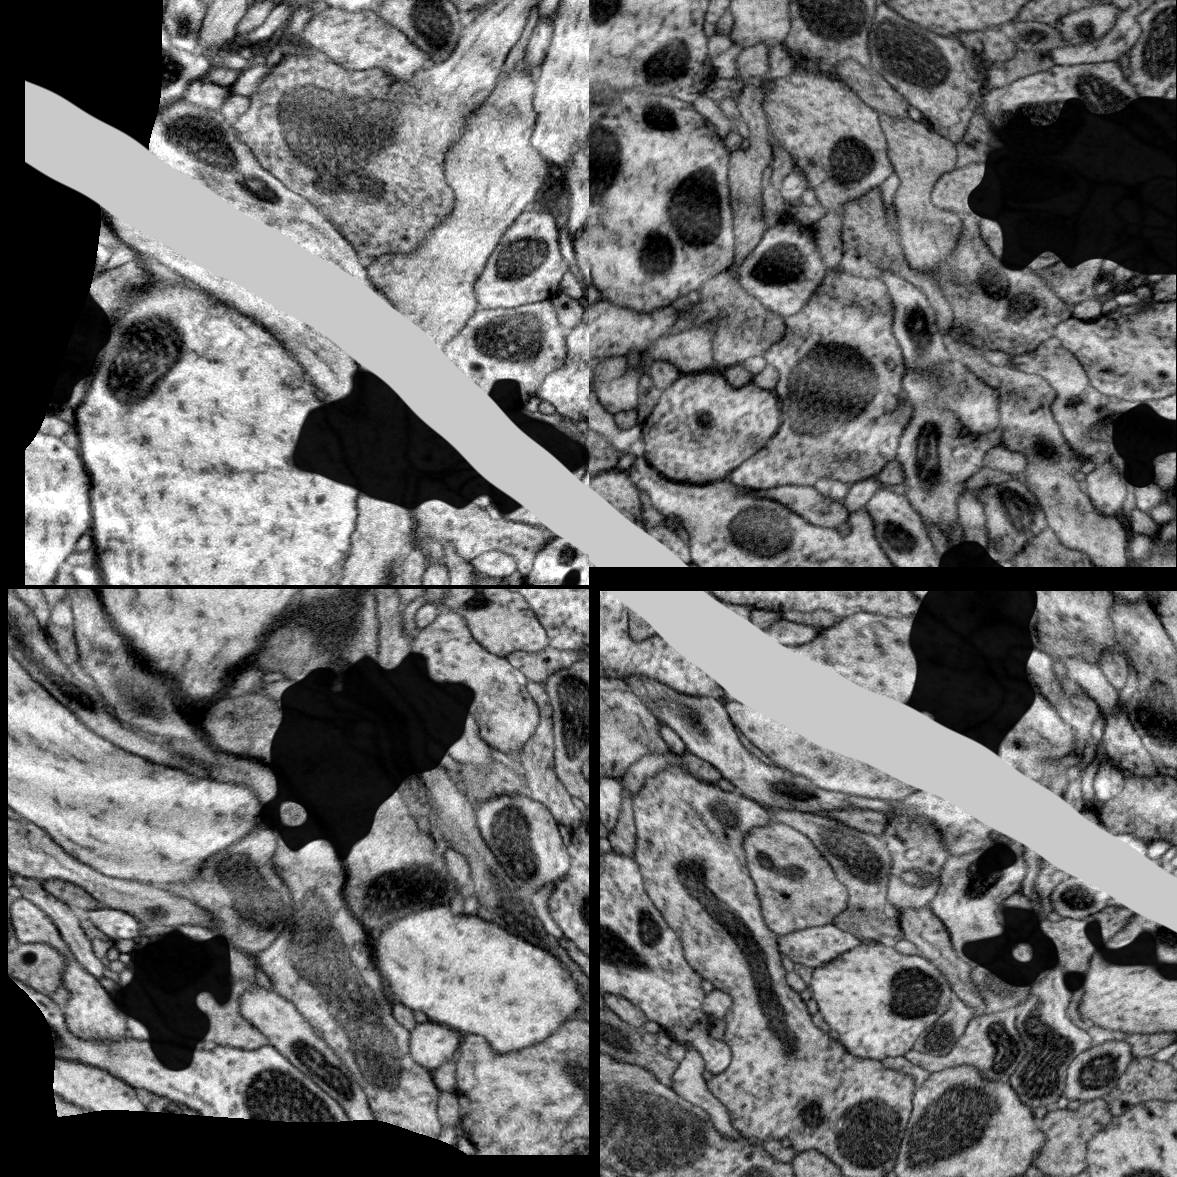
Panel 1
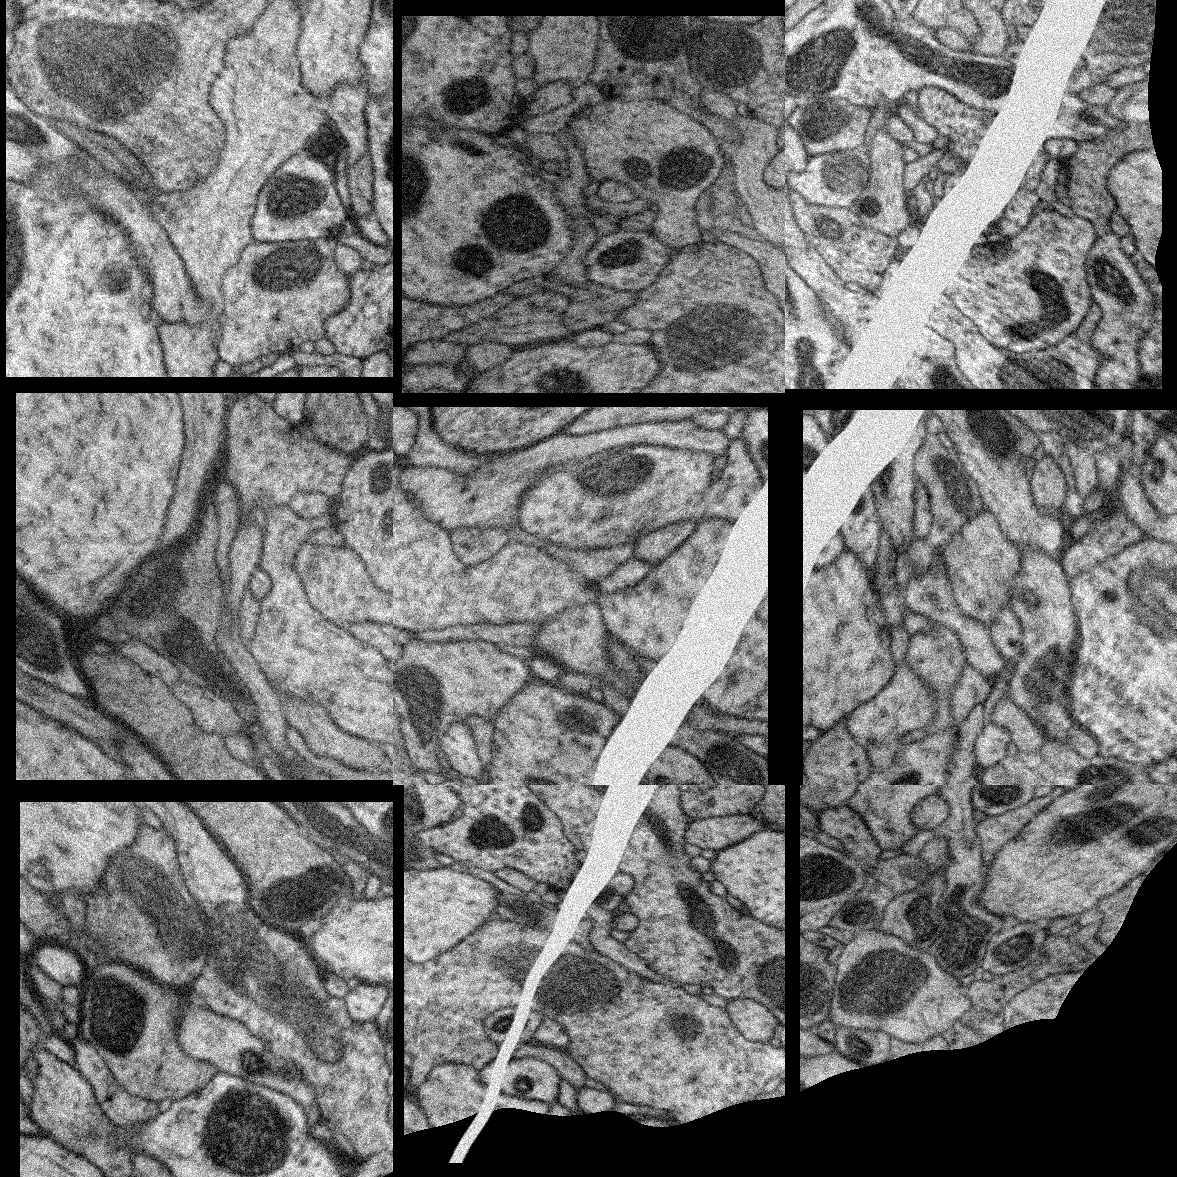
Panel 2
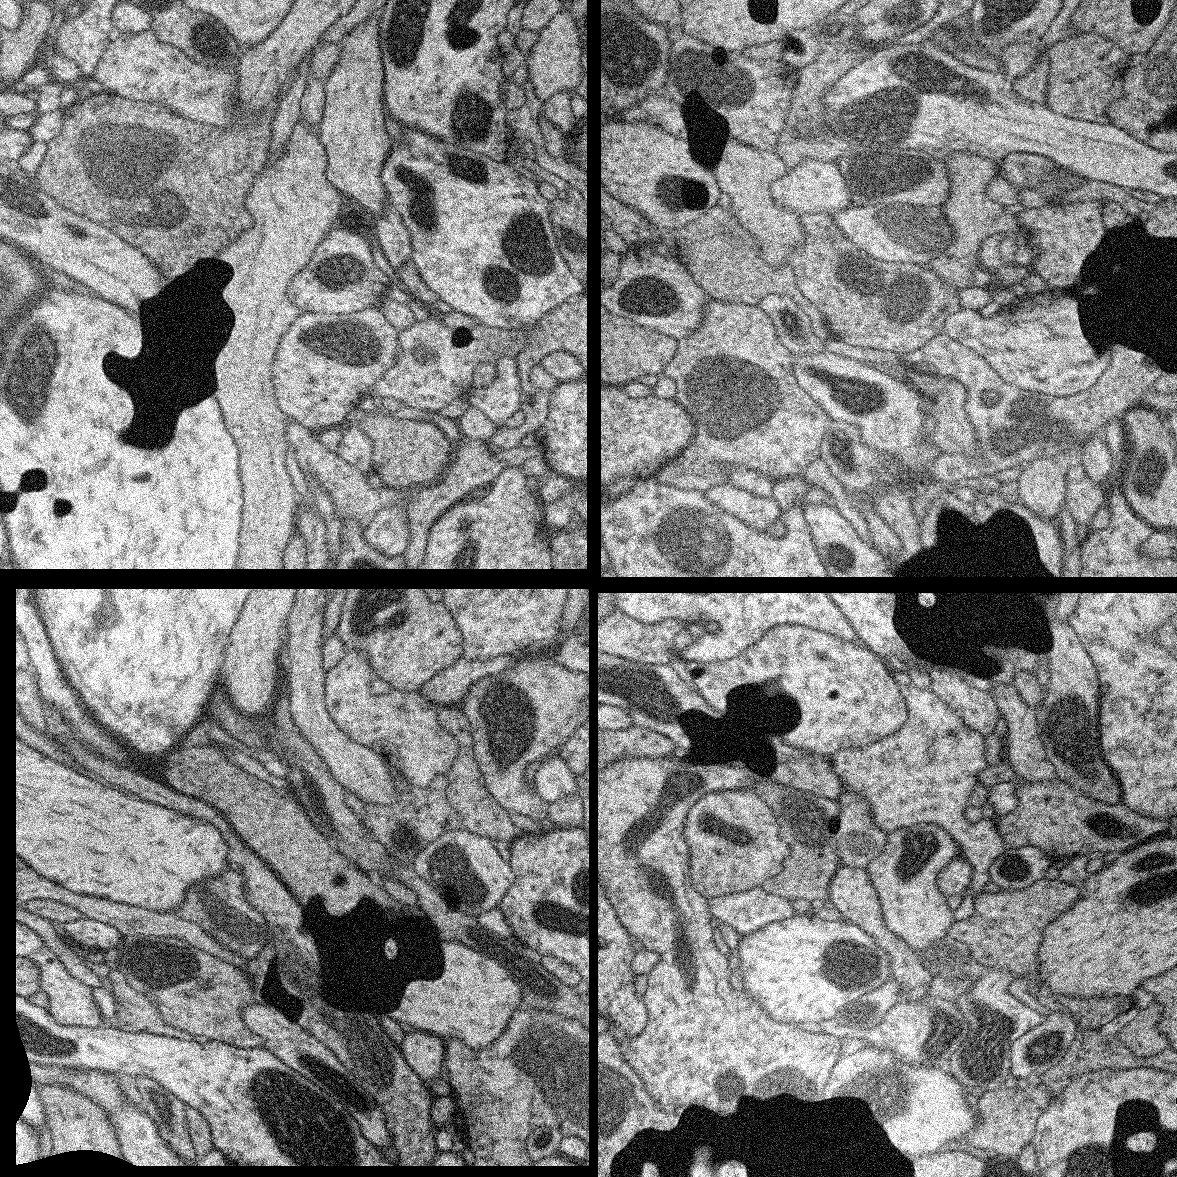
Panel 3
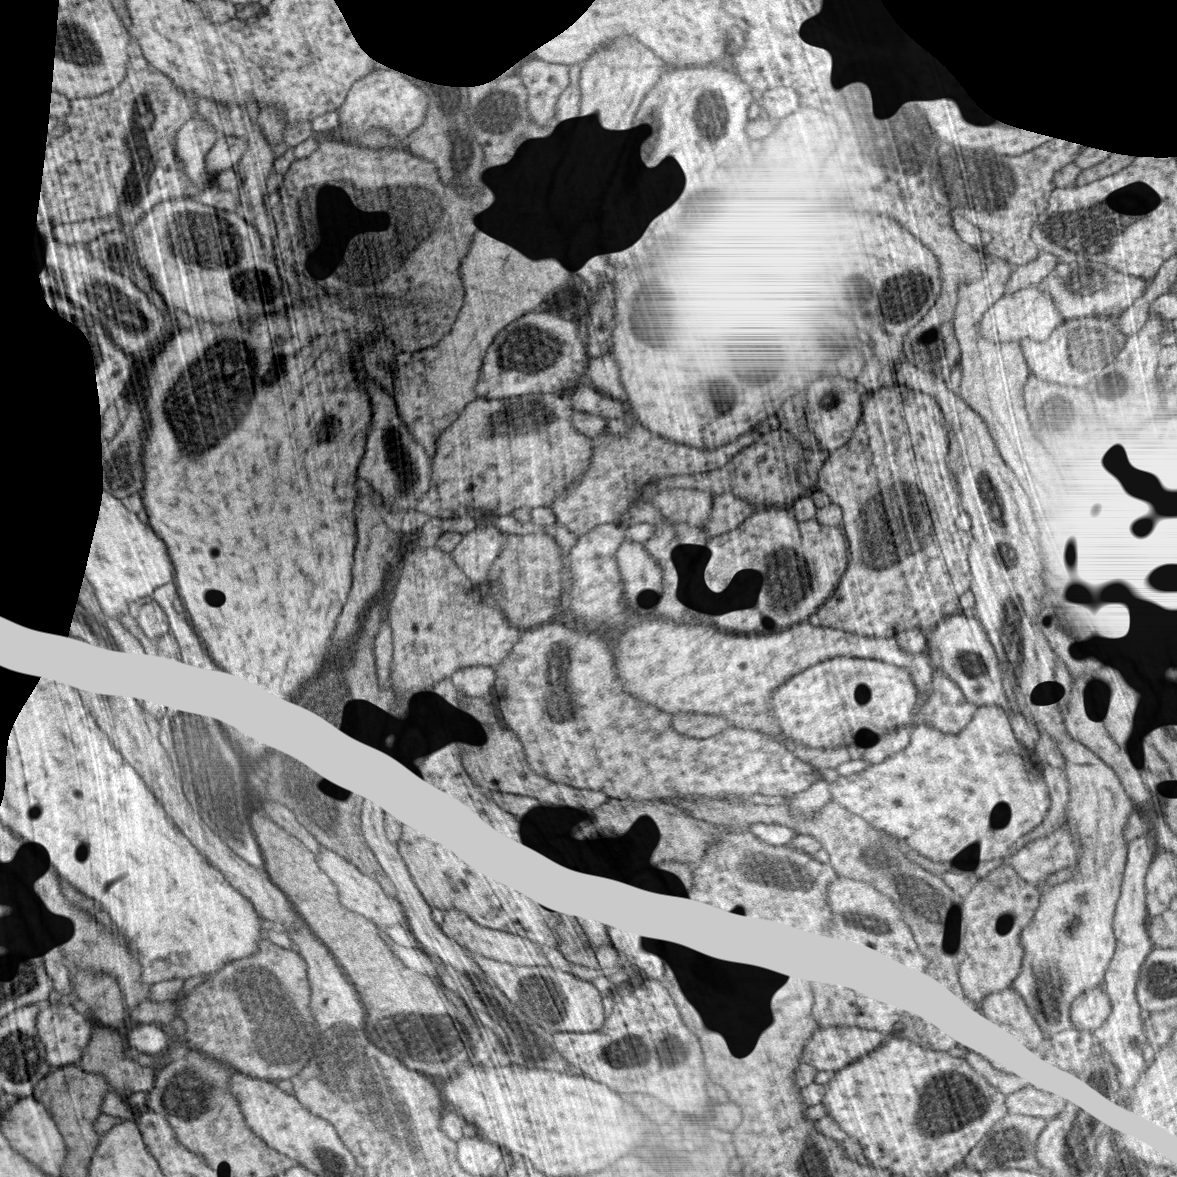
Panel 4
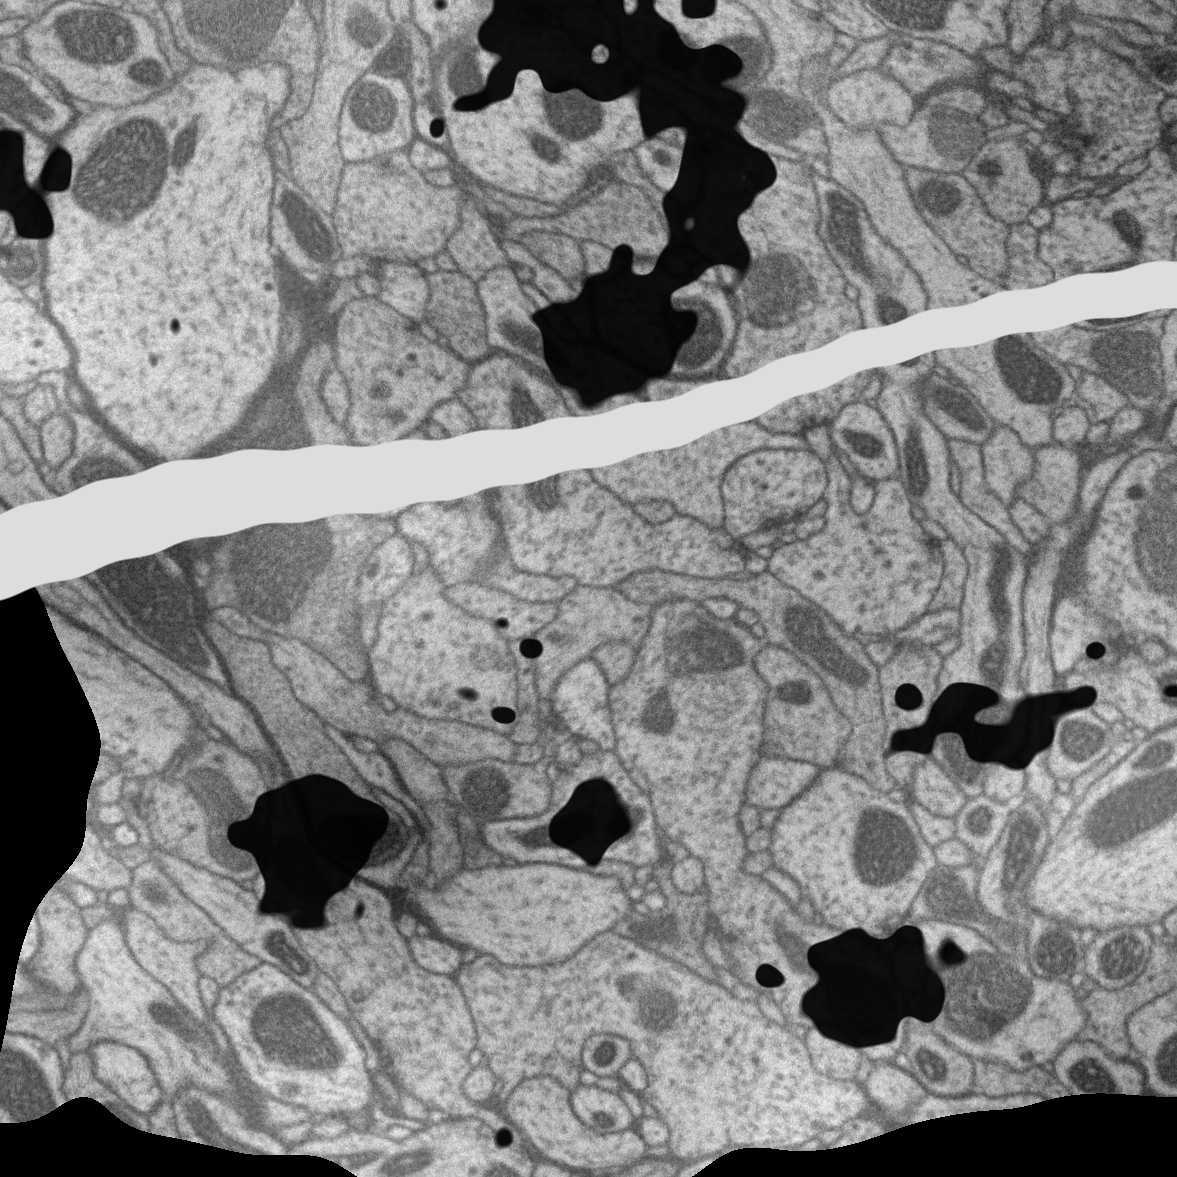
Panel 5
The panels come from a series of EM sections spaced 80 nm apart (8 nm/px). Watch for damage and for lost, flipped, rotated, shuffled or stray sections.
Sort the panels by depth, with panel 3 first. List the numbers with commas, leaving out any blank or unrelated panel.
3, 1, 2, 4, 5

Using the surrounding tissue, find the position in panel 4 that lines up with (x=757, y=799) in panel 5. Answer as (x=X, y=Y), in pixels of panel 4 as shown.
(x=804, y=1059)

